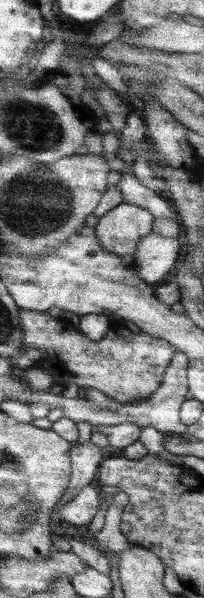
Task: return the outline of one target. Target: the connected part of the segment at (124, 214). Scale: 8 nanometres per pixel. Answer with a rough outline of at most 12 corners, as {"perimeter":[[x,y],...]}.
{"perimeter":[[123,203],[97,223],[103,247],[135,255],[155,215]]}

